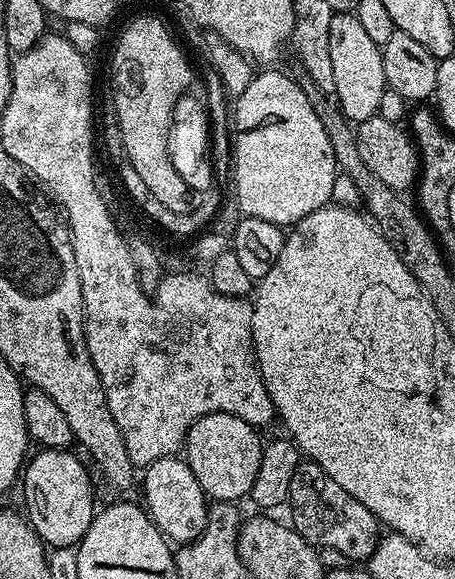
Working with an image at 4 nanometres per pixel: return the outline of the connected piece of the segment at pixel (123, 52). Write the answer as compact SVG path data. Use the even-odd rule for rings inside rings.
M138 17L130 21L122 29L118 37L118 46L114 49L114 105L112 112L118 117L118 132L122 135L124 156L136 167L136 175L148 187L152 199L156 203L164 203L168 211L187 213L198 208L199 194L184 183L176 173L169 158L168 137L170 124L173 121L173 111L177 101L188 93L190 80L194 73L190 70L190 61L184 50L178 46L176 38L170 34L170 29L158 17Z

